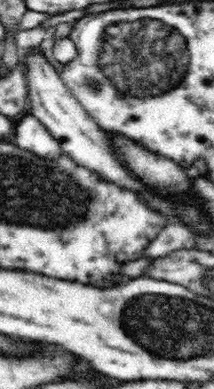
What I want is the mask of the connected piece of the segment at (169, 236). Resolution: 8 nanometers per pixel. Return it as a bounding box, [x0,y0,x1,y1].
[143,222,195,260]

